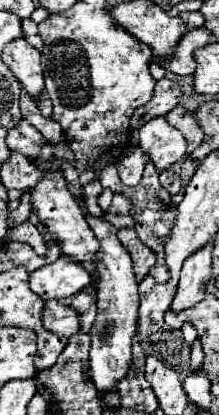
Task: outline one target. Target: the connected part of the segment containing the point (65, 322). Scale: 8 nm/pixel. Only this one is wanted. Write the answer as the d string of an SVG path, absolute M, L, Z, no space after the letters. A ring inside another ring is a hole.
M50 300L44 304L44 310L42 310L42 324L46 330L58 334L58 336L66 336L70 338L72 334L78 332L80 328L80 314L70 308L70 306L64 306L56 300Z

